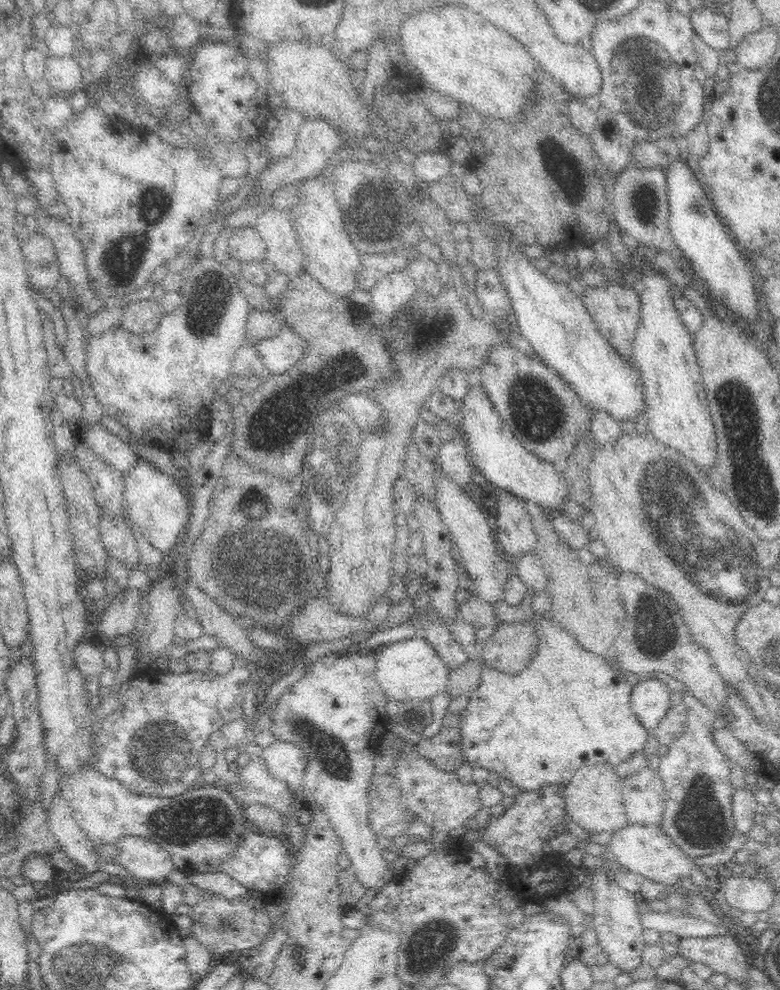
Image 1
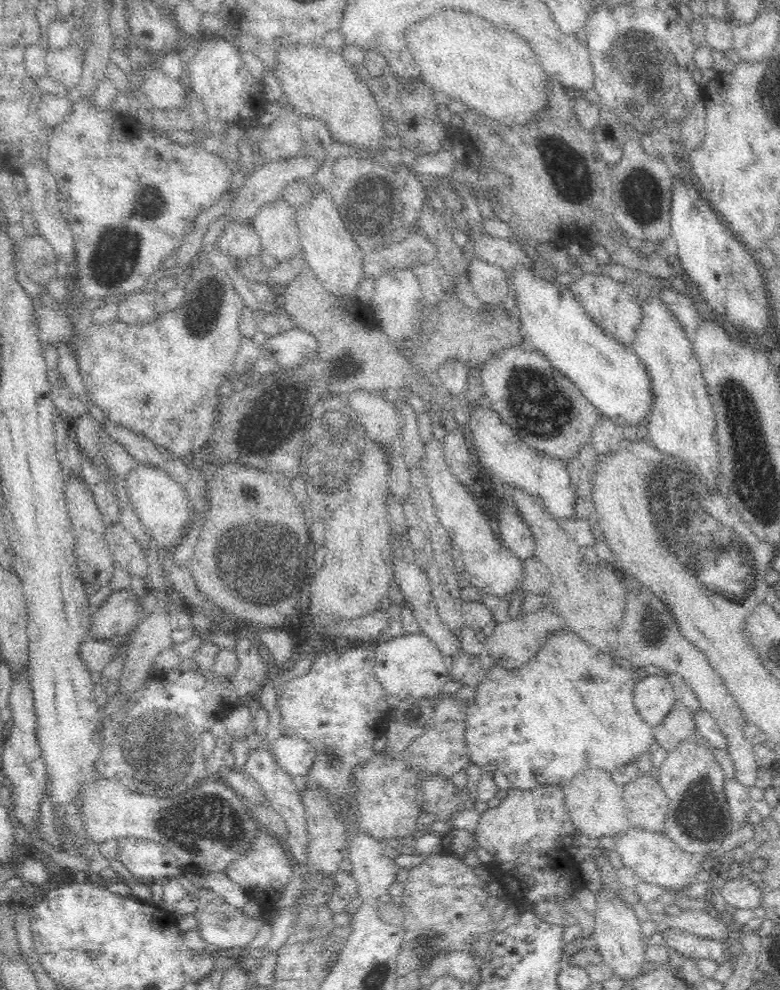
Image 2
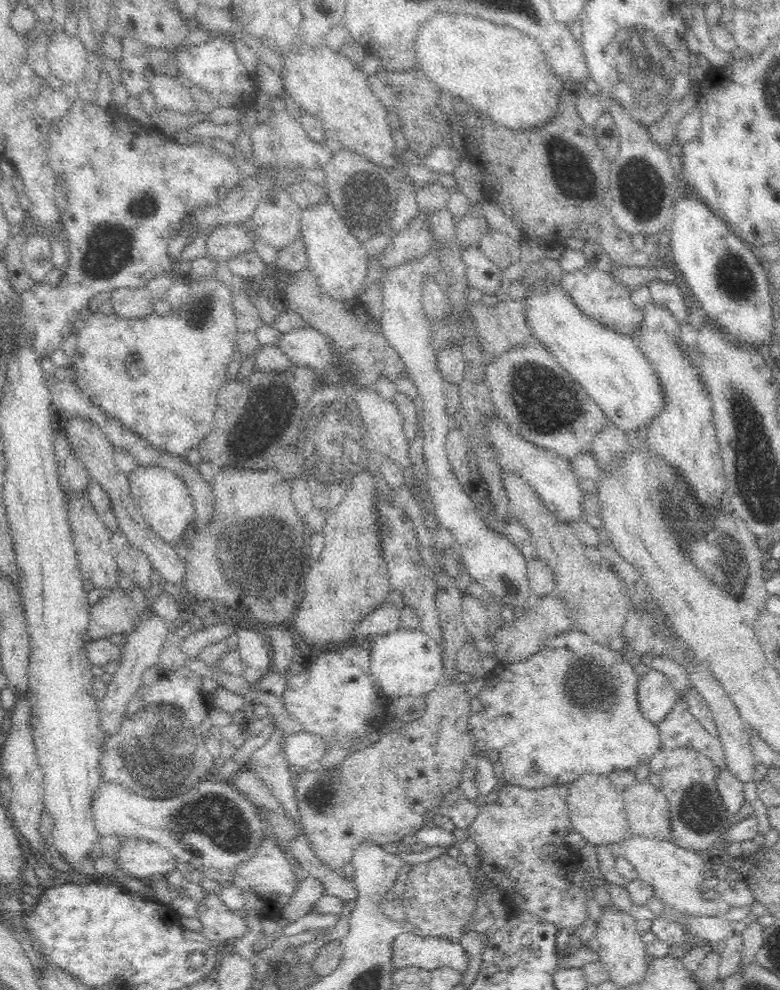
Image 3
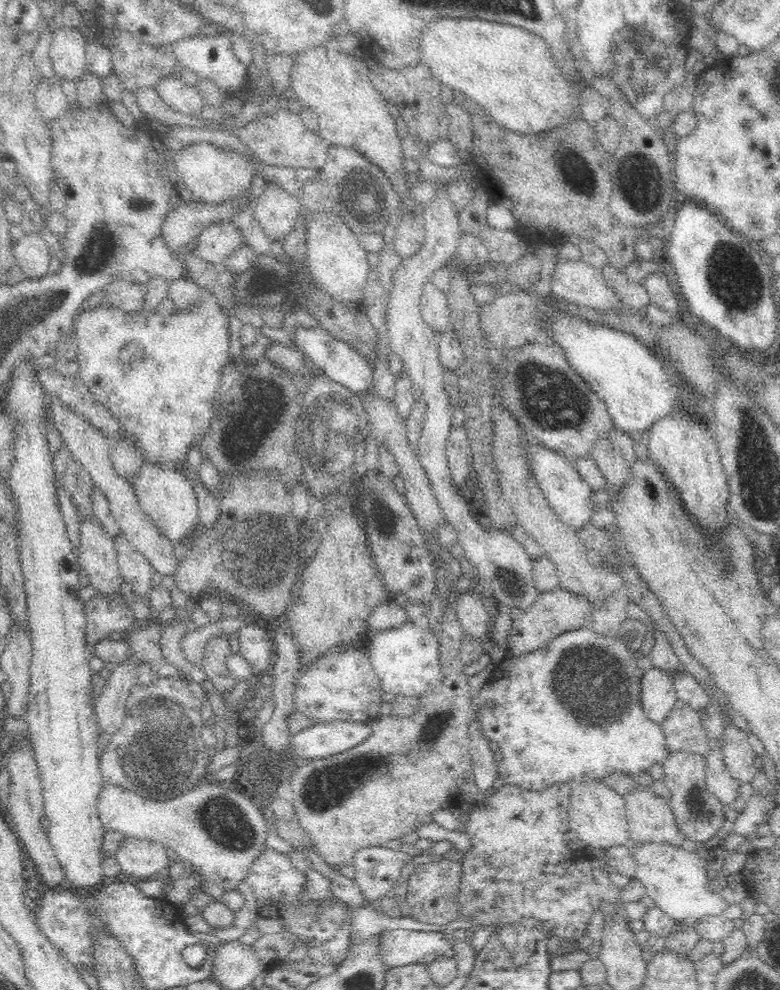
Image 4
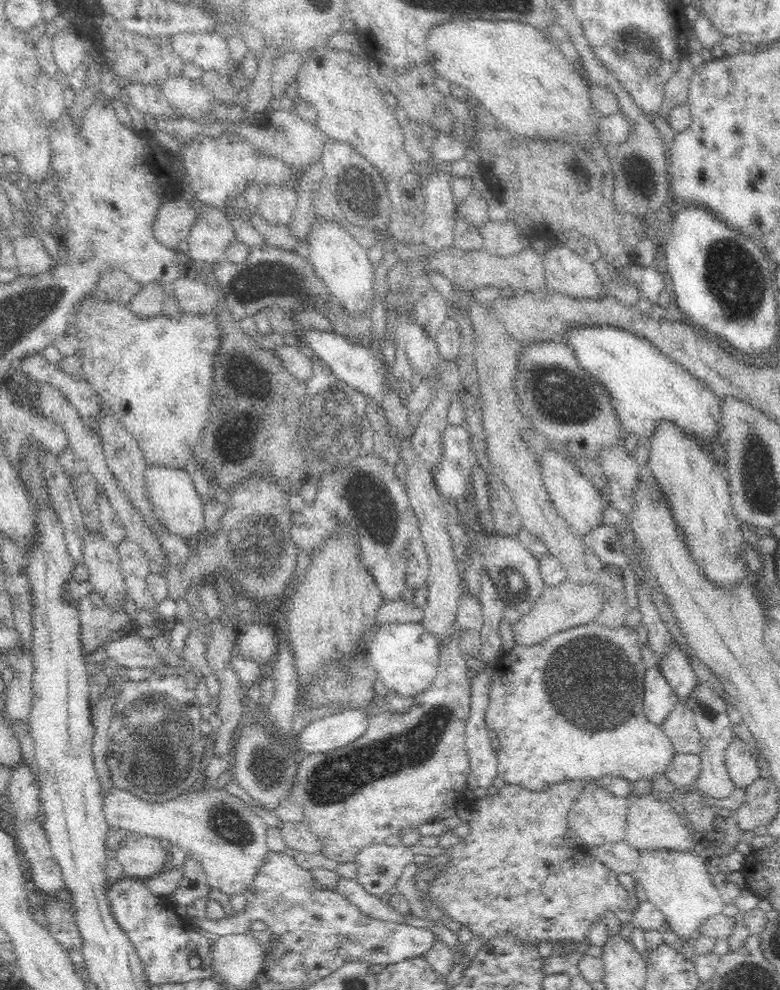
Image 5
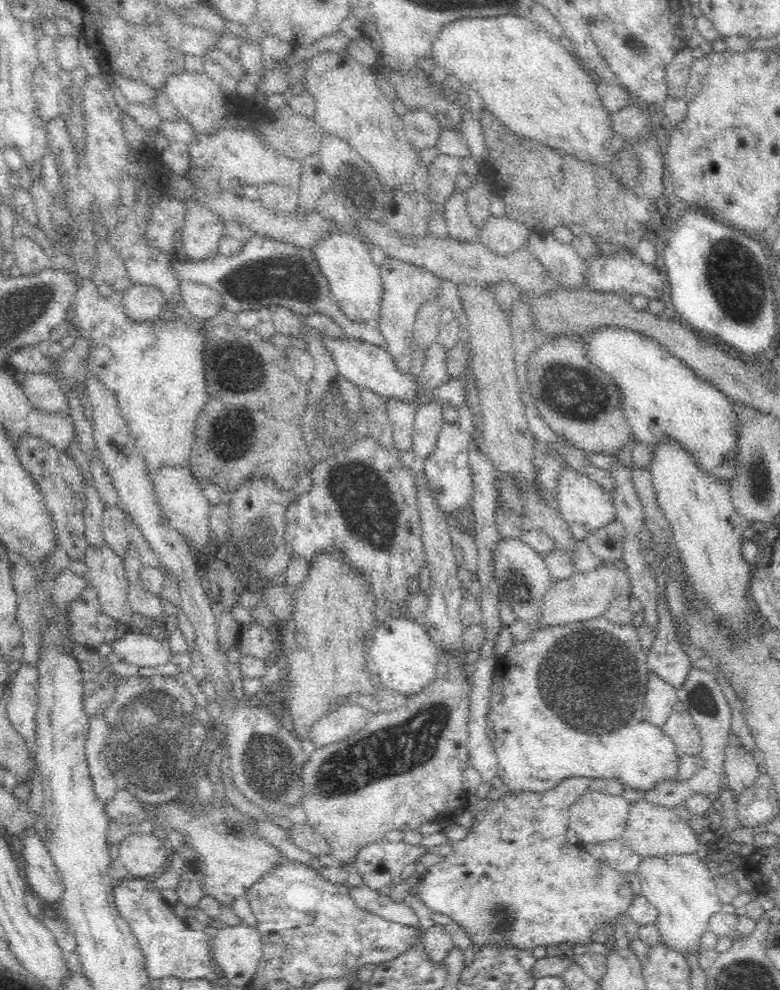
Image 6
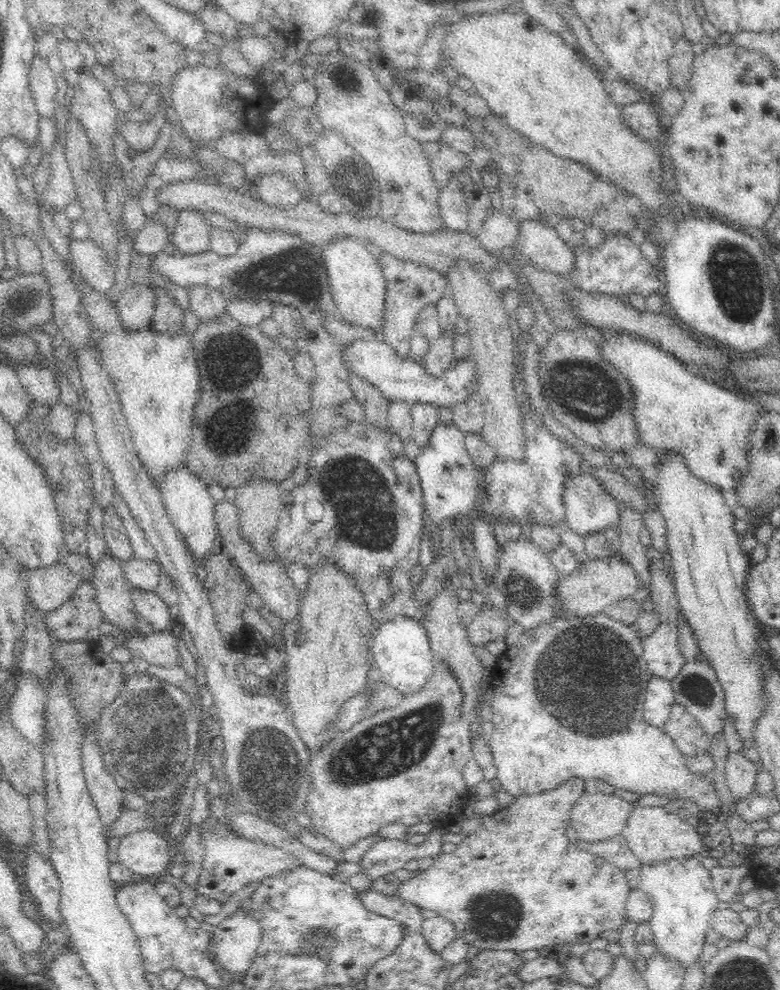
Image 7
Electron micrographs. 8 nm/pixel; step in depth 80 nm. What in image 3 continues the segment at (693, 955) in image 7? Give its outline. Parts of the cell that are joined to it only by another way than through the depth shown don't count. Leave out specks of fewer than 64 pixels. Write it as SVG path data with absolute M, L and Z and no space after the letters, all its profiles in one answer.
M630 834L628 838L620 840L616 849L617 853L636 868L641 880L656 890L656 896L660 896L664 904L670 904L674 913L683 916L712 916L730 911L731 906L722 898L703 895L699 890L703 878L710 873L708 857L703 854L680 848L669 839L638 834Z

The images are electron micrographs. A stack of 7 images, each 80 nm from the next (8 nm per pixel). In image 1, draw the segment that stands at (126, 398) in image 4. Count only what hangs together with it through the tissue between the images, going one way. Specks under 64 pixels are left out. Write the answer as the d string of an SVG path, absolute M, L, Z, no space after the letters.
M200 255L182 273L182 283L177 288L177 291L181 293L180 306L173 311L165 311L153 333L140 336L118 327L117 329L107 330L102 333L100 338L86 335L85 353L87 375L90 379L90 386L92 386L98 402L102 405L105 415L116 420L116 422L120 422L124 428L128 428L138 438L144 438L144 441L147 442L154 442L154 444L158 444L163 450L173 453L180 459L184 456L186 450L190 450L194 444L209 439L209 426L212 419L210 416L212 399L215 397L216 390L219 386L224 384L225 380L230 376L236 351L246 342L244 332L245 324L251 311L249 301L246 294L239 288L239 284L237 284L237 276L224 276L224 274L228 274L226 262L218 262L214 257L206 259Z

